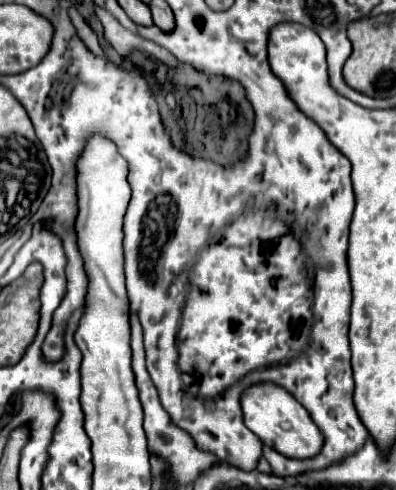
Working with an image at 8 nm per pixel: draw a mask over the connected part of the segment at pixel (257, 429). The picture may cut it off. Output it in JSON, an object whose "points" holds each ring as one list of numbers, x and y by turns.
{"points":[[260,383,244,391,242,413,246,427,260,437,260,441,288,459,316,457,324,445,324,435,308,417,308,411,286,391,272,383]]}

